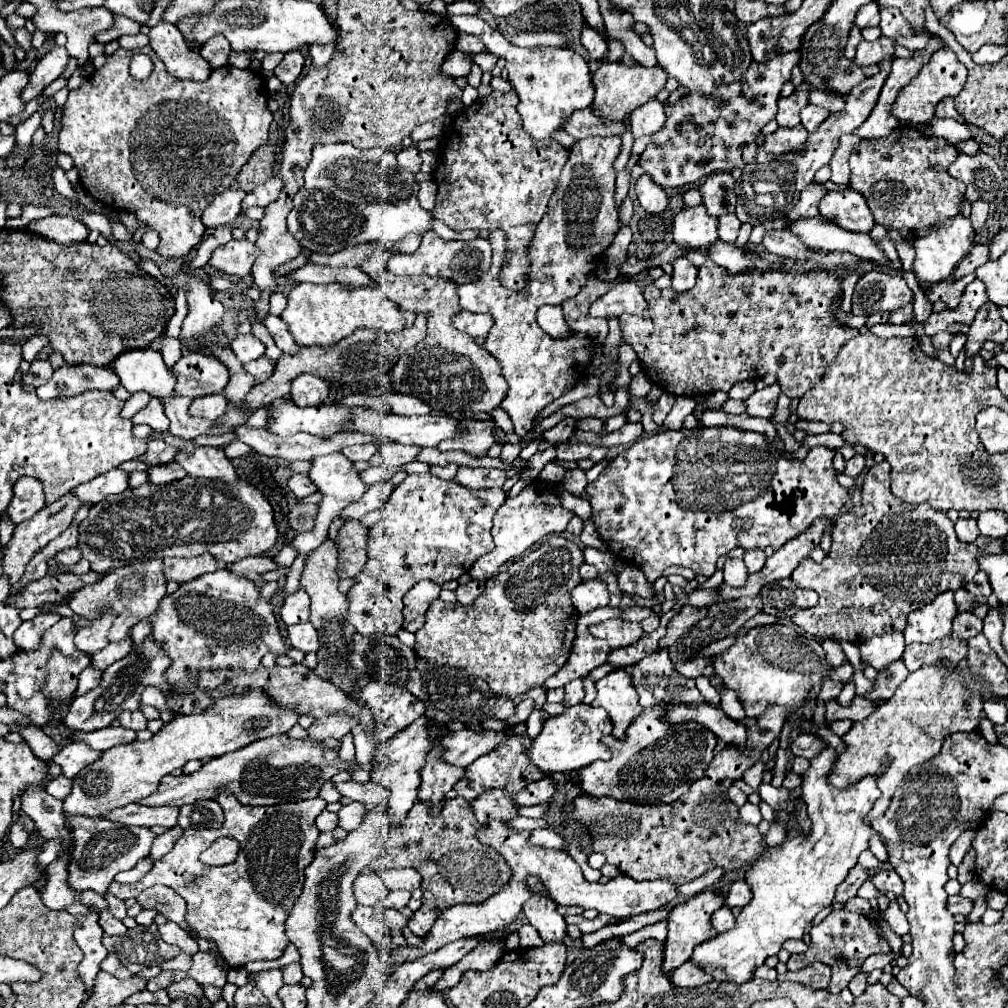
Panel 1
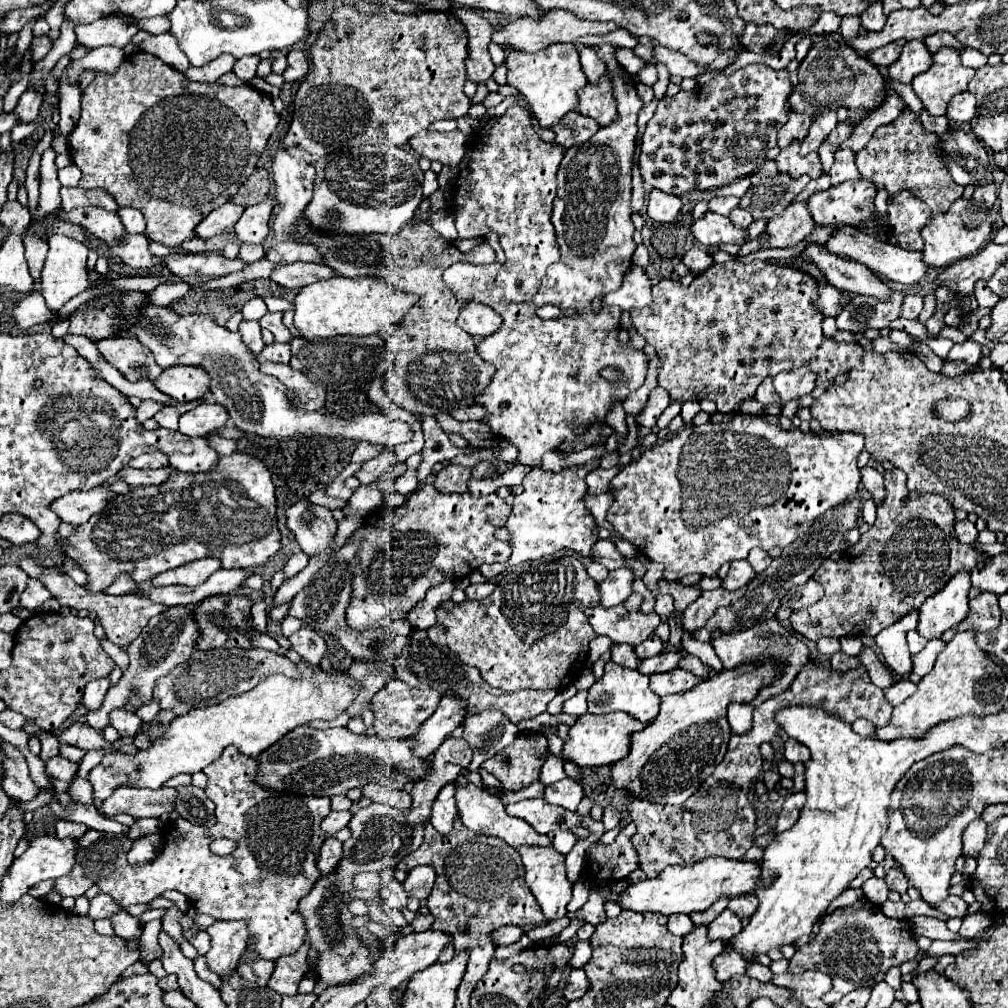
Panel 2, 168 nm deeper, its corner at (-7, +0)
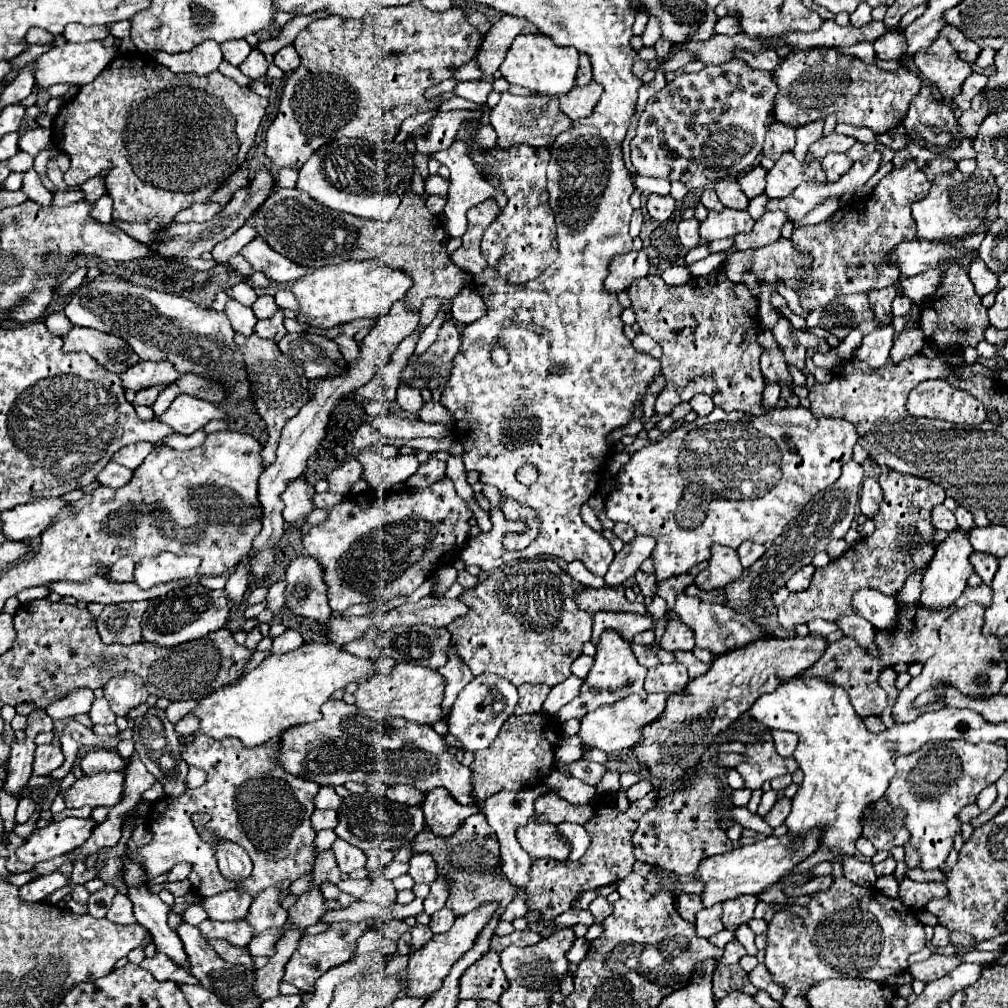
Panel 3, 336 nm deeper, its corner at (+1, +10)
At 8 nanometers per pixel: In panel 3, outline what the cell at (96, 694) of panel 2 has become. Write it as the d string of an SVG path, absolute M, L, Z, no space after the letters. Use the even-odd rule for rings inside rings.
M80 687L80 689L74 689L72 693L68 693L66 697L62 697L60 701L54 701L54 705L50 705L50 711L46 711L46 713L54 721L74 717L78 713L88 713L92 701L94 701L94 693L88 687Z

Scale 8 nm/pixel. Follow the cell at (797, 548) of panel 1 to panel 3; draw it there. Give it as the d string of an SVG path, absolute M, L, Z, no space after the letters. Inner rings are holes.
M672 615L666 625L666 633L662 635L660 645L666 651L676 651L676 649L692 651L694 649L694 631L688 625L684 625L678 617Z

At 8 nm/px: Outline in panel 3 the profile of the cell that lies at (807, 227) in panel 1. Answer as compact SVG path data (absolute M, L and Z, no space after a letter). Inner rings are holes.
M974 233L966 237L966 241L950 245L930 245L930 241L918 241L918 239L902 241L888 253L888 261L904 277L910 277L938 265L938 261L958 257L958 253L964 253L966 249L978 249L984 237L986 233Z

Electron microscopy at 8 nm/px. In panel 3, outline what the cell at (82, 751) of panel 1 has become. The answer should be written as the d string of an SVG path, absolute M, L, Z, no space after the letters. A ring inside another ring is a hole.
M58 743L38 745L34 763L32 763L32 771L34 771L34 775L50 775L62 763L64 763L64 755L62 755L62 749Z

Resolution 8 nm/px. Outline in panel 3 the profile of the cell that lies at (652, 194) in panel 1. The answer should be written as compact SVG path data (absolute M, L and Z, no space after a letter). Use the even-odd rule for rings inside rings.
M648 195L646 199L646 209L650 217L656 221L670 219L674 207L676 207L676 201L672 199L672 195Z

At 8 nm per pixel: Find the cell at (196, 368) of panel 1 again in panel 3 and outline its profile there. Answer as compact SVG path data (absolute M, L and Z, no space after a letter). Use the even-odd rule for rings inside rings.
M140 361L138 365L130 367L126 373L120 375L122 385L130 387L134 391L154 387L154 385L172 385L178 377L180 377L180 373L168 361L160 361L160 363Z

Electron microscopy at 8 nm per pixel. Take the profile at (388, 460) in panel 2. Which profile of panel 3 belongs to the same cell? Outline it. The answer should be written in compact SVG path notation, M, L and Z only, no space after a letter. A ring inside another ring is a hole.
M348 459L338 469L334 469L326 479L330 481L332 493L348 493L350 487L362 477L362 463L358 459Z

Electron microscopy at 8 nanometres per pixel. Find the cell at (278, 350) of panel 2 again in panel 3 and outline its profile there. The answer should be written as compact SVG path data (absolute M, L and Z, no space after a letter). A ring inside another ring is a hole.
M278 309L278 313L274 317L270 317L268 321L258 321L256 327L254 327L254 333L258 337L264 337L264 339L272 339L272 341L280 341L284 335L286 335L286 329L284 329L284 315L282 311Z

